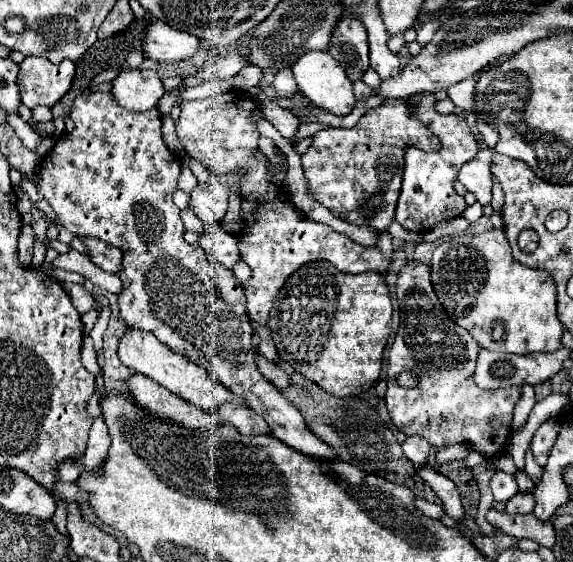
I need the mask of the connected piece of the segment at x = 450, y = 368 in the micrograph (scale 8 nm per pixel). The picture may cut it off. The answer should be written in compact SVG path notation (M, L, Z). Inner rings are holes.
M416 263L416 265L404 265L398 273L396 281L396 297L400 305L400 329L398 335L388 351L388 391L386 391L386 407L390 411L392 423L406 433L420 433L424 435L432 445L436 447L448 447L454 443L468 443L474 451L480 451L488 457L498 455L504 451L508 435L510 435L510 425L512 425L512 409L520 397L520 387L508 387L508 389L492 389L484 391L474 383L474 367L476 367L476 357L480 351L480 345L464 331L460 325L452 321L452 317L446 313L446 309L438 303L438 297L432 289L430 281L430 267L426 263ZM410 369L420 377L420 385L414 389L400 387L396 383L396 377L404 371Z

